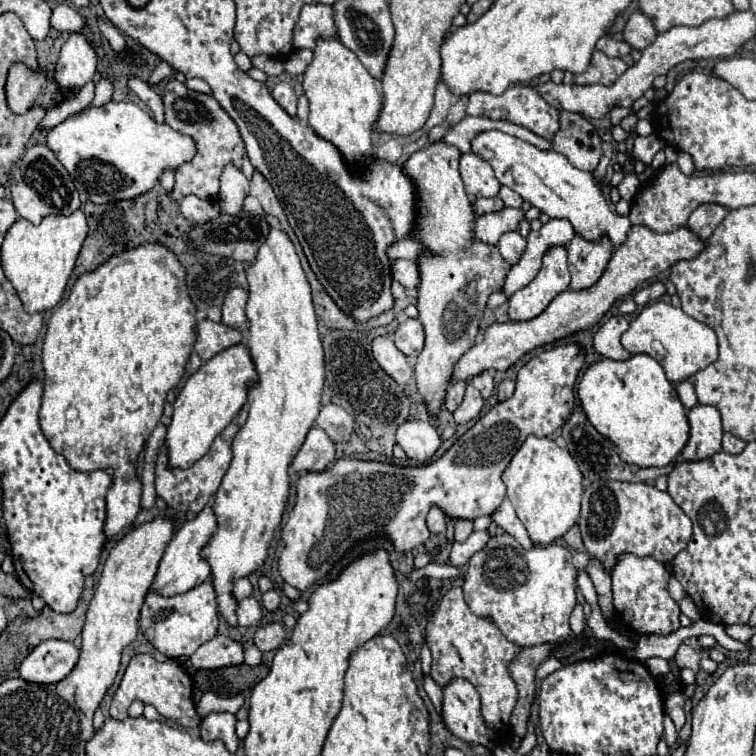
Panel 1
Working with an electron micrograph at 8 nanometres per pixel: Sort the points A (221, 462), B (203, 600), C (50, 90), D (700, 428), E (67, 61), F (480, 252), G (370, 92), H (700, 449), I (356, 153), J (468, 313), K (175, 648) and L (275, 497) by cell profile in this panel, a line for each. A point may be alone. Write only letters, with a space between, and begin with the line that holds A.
A
B K
C
D H
E
F J
G I
L

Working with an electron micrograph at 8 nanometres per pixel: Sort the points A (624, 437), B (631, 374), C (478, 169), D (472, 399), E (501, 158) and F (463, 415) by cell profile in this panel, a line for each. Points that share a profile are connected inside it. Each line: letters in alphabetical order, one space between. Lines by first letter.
A B
C
D F
E

